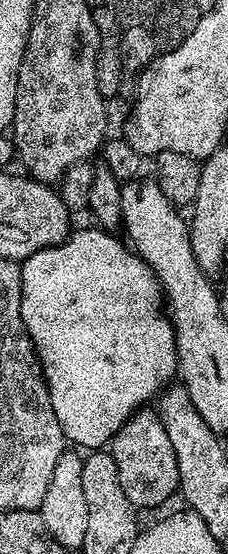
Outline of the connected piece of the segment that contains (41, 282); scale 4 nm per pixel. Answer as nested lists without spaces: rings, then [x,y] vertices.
[[[91,227],[69,232],[66,240],[60,245],[51,245],[40,249],[34,255],[25,257],[20,265],[20,278],[22,279],[22,319],[26,331],[30,335],[36,355],[40,358],[40,368],[44,370],[44,381],[48,384],[50,403],[54,407],[54,415],[58,415],[58,423],[62,427],[65,438],[72,441],[84,451],[96,451],[107,446],[115,435],[136,414],[136,410],[147,406],[148,400],[155,398],[169,384],[168,376],[175,374],[178,369],[176,359],[176,330],[173,329],[171,320],[166,316],[166,298],[160,288],[159,281],[152,268],[136,256],[135,252],[123,240],[116,238],[115,232]]]

